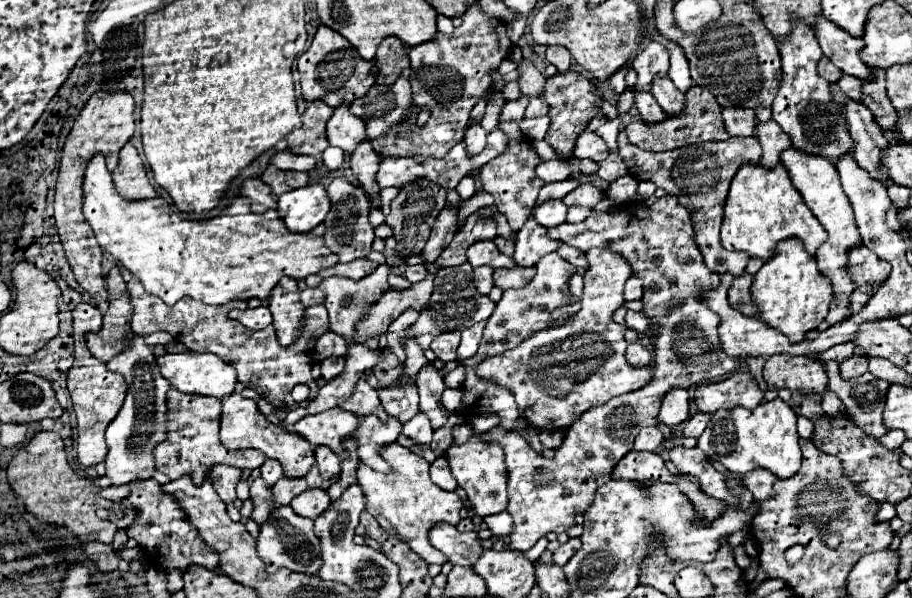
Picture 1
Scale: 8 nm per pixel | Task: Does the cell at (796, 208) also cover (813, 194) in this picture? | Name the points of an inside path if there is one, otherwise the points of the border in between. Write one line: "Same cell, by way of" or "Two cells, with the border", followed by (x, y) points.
Two cells, with the border (790, 178), (792, 185), (804, 198), (804, 203), (806, 203), (821, 224)

